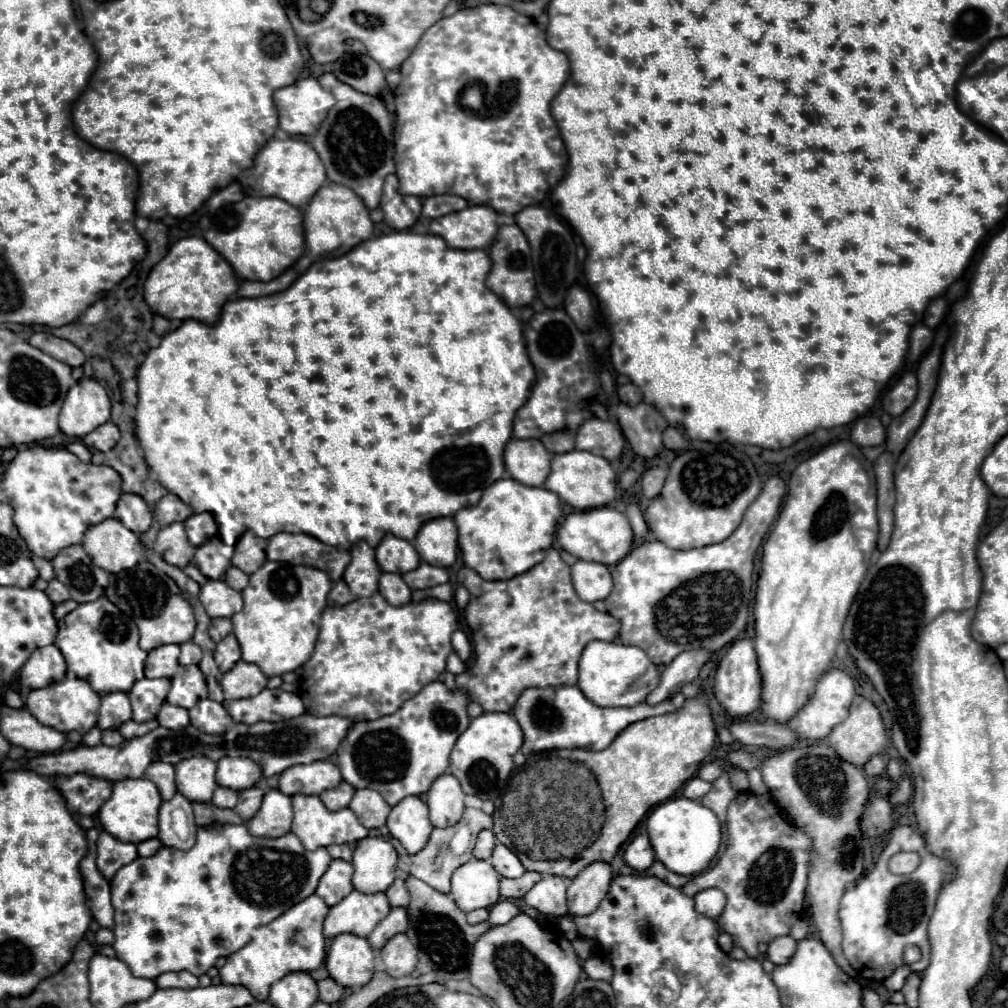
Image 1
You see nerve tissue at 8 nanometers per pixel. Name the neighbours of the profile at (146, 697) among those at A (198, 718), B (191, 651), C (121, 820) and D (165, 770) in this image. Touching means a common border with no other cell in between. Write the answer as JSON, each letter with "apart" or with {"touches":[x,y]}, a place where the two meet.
{"A":"apart","B":"apart","C":"apart","D":"apart"}

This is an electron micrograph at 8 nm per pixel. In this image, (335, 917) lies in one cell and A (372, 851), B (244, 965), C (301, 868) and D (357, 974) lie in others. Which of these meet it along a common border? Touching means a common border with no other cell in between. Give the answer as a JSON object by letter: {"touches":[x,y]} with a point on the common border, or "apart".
{"A":{"touches":[368,893]},"B":{"touches":[322,926]},"C":"apart","D":{"touches":[348,932]}}

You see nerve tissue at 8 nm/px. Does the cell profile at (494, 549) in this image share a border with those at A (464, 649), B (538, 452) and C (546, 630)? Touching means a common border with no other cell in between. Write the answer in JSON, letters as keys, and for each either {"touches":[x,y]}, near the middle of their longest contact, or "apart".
{"A":"apart","B":{"touches":[523,484]},"C":{"touches":[508,578]}}

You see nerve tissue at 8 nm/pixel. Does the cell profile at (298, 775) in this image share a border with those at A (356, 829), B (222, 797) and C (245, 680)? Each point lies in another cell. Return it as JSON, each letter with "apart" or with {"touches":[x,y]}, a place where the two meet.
{"A":{"touches":[305,794]},"B":"apart","C":"apart"}

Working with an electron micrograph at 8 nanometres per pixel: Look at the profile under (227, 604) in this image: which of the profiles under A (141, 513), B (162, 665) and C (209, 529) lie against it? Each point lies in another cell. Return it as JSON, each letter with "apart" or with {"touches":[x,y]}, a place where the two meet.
{"A":"apart","B":"apart","C":"apart"}

